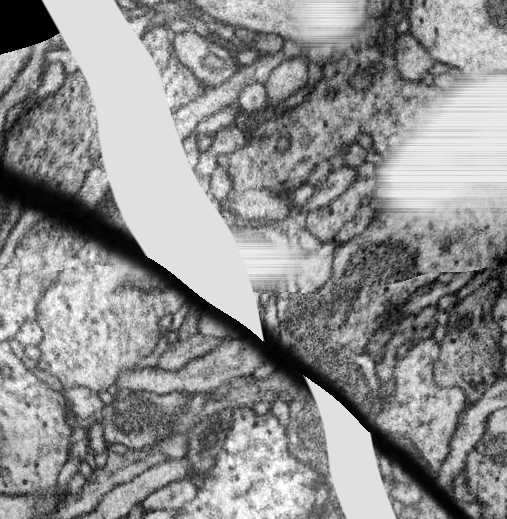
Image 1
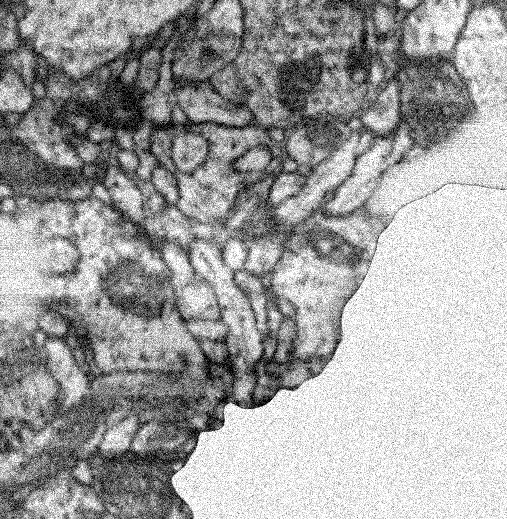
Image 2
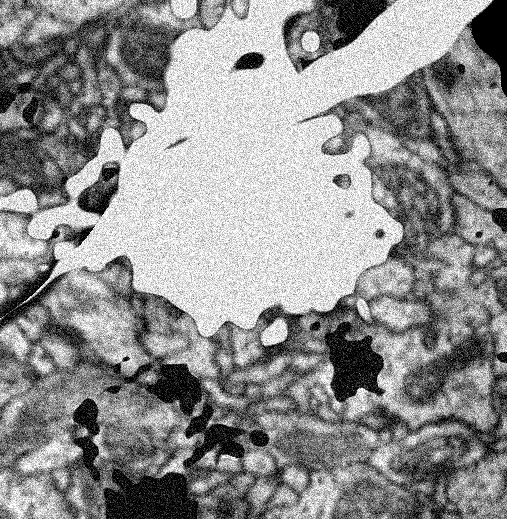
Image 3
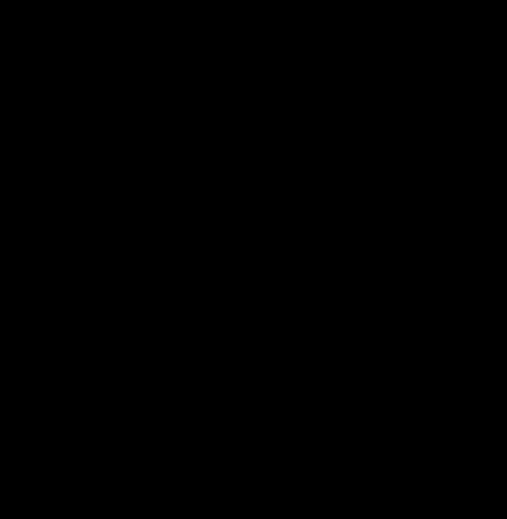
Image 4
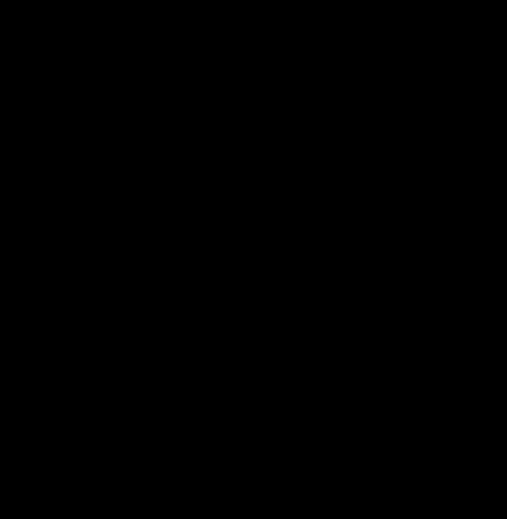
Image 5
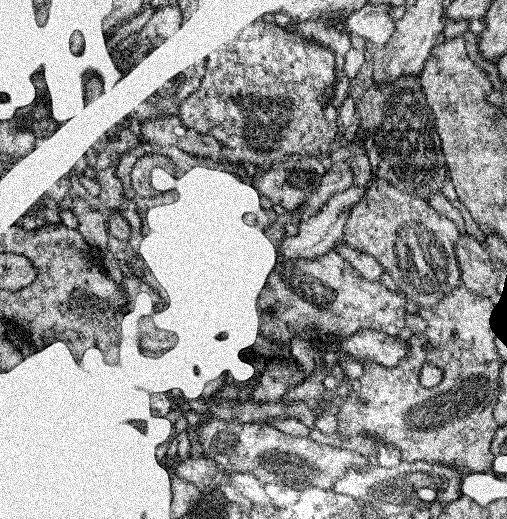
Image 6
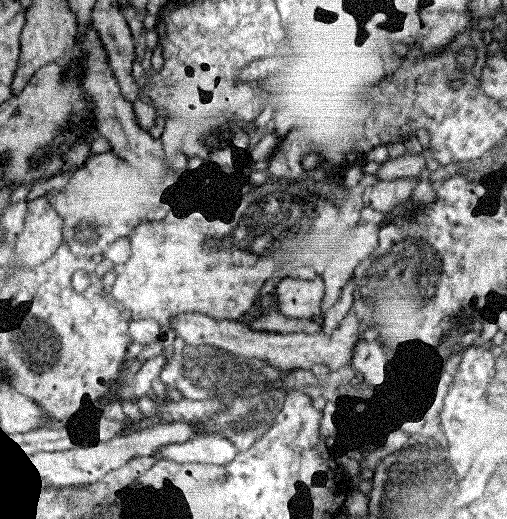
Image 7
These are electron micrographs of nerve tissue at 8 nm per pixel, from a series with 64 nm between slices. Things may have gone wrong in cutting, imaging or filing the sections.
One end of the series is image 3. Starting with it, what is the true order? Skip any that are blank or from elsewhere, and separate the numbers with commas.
3, 6, 2, 7, 1

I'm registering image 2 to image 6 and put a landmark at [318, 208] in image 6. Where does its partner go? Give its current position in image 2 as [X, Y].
[345, 169]

